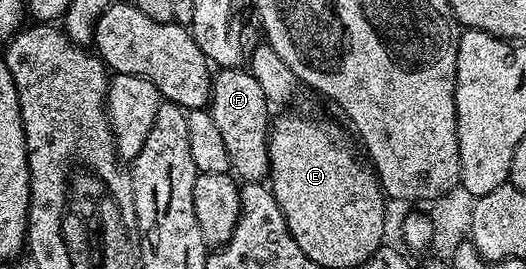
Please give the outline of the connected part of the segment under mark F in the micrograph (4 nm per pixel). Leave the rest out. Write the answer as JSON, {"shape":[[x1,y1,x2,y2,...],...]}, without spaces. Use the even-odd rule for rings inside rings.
{"shape":[[222,68,213,75,210,104,212,120,220,128,220,136,228,148,230,170,242,182,261,182,270,172,270,127,272,125,271,103,264,88,256,84,246,68]]}

